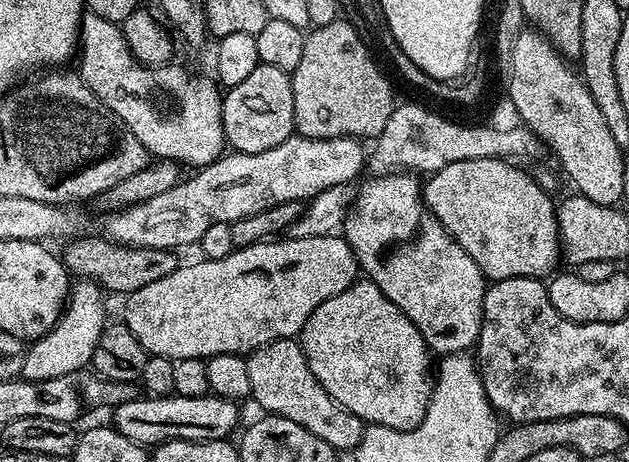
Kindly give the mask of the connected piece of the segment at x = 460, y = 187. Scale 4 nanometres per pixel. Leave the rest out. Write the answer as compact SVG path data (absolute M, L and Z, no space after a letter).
M502 157L465 159L449 163L449 167L441 167L441 171L430 174L421 185L427 212L441 222L454 241L461 243L461 247L469 251L469 259L473 259L473 263L481 267L484 278L491 281L514 277L543 279L552 272L550 269L561 261L556 202L551 202L552 194L544 189L534 176L530 177L525 170L518 169L515 165L518 164Z

